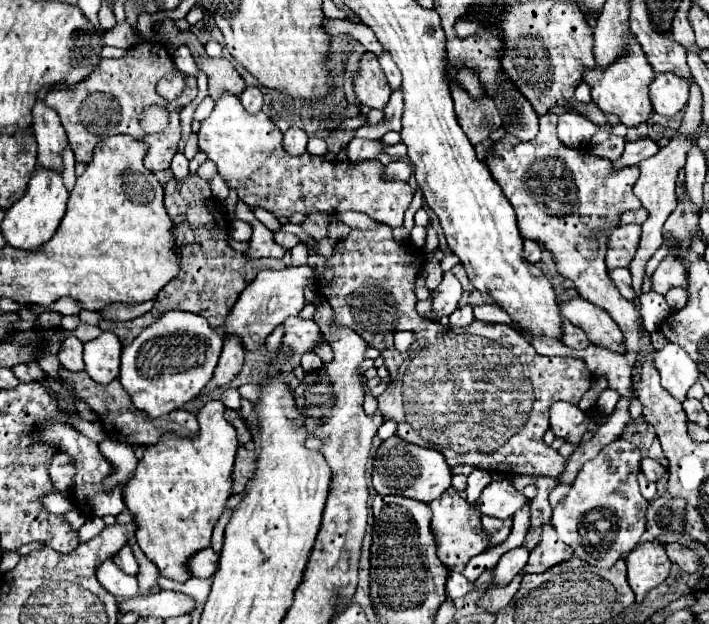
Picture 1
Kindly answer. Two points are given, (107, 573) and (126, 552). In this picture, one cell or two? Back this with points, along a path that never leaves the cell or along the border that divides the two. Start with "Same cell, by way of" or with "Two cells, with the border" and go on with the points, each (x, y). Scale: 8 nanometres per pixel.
Two cells, with the border (112, 559), (116, 563), (116, 566), (118, 566), (118, 568), (121, 568), (126, 574), (136, 577)

